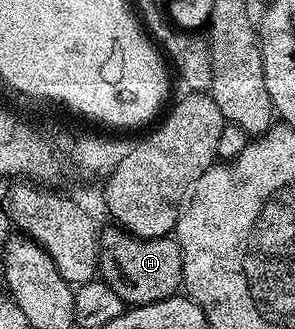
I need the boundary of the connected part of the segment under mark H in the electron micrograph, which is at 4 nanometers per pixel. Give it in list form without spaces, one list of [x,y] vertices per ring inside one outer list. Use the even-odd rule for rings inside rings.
[[[122,229],[114,230],[107,235],[107,247],[120,273],[127,278],[114,280],[113,283],[124,304],[156,303],[180,290],[183,282],[183,254],[174,238],[136,239]]]

